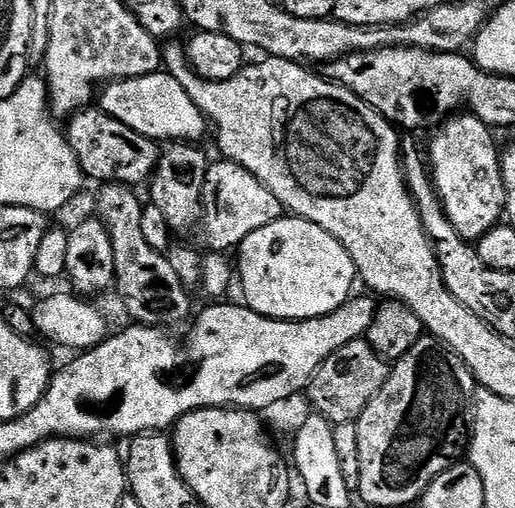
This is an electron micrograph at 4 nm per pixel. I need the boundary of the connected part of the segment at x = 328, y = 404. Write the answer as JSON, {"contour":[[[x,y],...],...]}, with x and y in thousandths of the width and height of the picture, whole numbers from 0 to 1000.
{"contour":[[[715,667],[683,669],[674,681],[658,681],[600,746],[596,781],[608,793],[606,809],[635,823],[645,837],[691,831],[705,807],[713,807],[720,783],[736,776],[744,752],[751,752],[755,728],[757,719],[717,679]]]}

